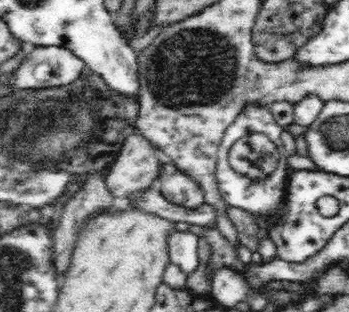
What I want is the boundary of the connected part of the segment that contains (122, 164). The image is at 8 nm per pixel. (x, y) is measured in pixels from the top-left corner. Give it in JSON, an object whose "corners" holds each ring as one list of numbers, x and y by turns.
{"corners":[[128,132,128,137,124,140,116,161,104,177,106,188,117,201,127,198,133,193,143,192,143,190,151,188,157,181,164,165,157,158,157,152,159,152,159,148,146,136]]}

